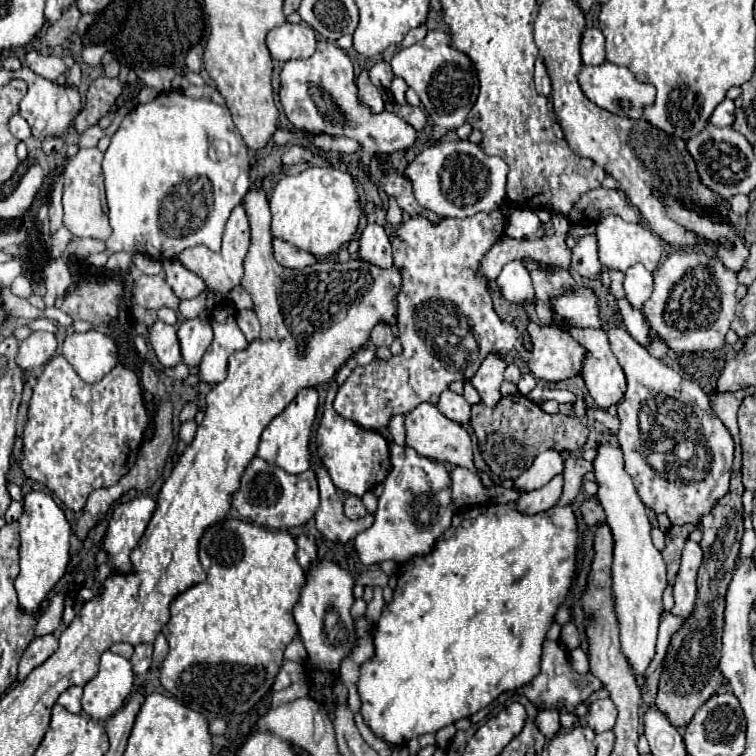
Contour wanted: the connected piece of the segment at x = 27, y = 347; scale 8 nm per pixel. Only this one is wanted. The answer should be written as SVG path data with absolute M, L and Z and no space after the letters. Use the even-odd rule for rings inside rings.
M31 332L21 344L17 352L17 366L23 370L31 370L43 366L57 350L57 338L51 332Z

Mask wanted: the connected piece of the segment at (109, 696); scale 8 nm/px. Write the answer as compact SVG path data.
M103 652L99 674L85 684L81 706L93 720L111 718L133 690L133 670L123 656Z

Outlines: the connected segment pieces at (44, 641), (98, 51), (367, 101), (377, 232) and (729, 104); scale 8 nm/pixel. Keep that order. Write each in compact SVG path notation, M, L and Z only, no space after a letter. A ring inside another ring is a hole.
M45 634L45 636L35 638L35 640L27 646L25 654L21 656L21 662L19 662L19 674L17 674L19 682L23 682L25 676L27 676L33 668L41 666L41 664L43 664L55 650L57 650L57 640L55 640L53 634Z
M87 46L87 48L83 48L81 58L83 58L85 64L89 64L89 66L97 66L97 64L101 62L103 54L105 54L105 46Z
M363 70L363 72L359 74L359 78L357 78L357 90L359 90L359 102L365 104L365 106L369 106L373 114L379 114L379 112L385 110L381 92L377 90L377 86L371 84L367 70Z
M369 224L361 238L359 238L359 258L381 266L381 268L391 268L393 258L391 258L391 242L385 234L385 228L379 224Z
M725 98L725 100L713 110L713 114L711 114L711 118L709 118L709 122L715 124L715 126L731 126L733 120L735 120L735 104L733 104L733 100L729 100L729 98Z

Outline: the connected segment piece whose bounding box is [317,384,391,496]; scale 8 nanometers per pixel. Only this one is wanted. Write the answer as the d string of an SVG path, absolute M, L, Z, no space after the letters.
M331 384L331 388L327 392L327 400L325 400L323 418L321 418L321 424L317 430L317 454L323 460L323 466L327 468L333 484L339 490L343 490L347 494L363 496L365 492L373 490L375 484L379 484L387 478L387 474L391 470L389 444L375 430L363 428L343 416L337 416L337 412L333 410L335 394L337 394L337 386Z

